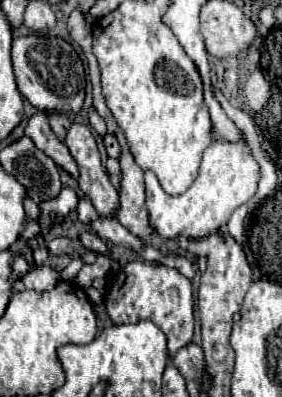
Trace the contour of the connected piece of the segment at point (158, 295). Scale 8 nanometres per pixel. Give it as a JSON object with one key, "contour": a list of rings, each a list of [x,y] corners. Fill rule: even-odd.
{"contour":[[[129,262],[119,276],[109,284],[105,296],[105,308],[113,324],[136,324],[138,320],[155,322],[167,336],[169,358],[175,358],[177,350],[189,346],[193,340],[193,286],[191,280],[177,270],[163,264]]]}

